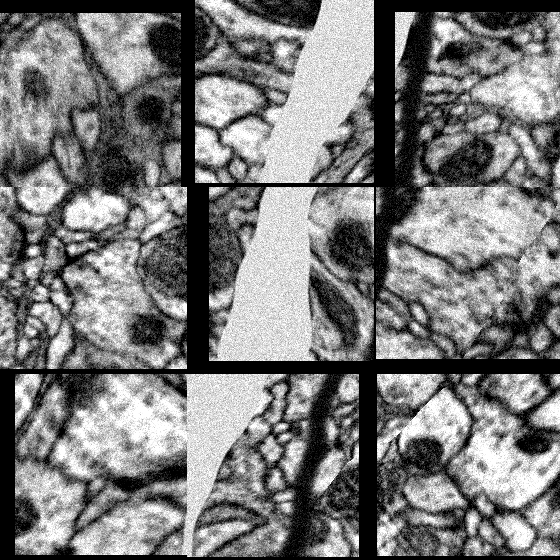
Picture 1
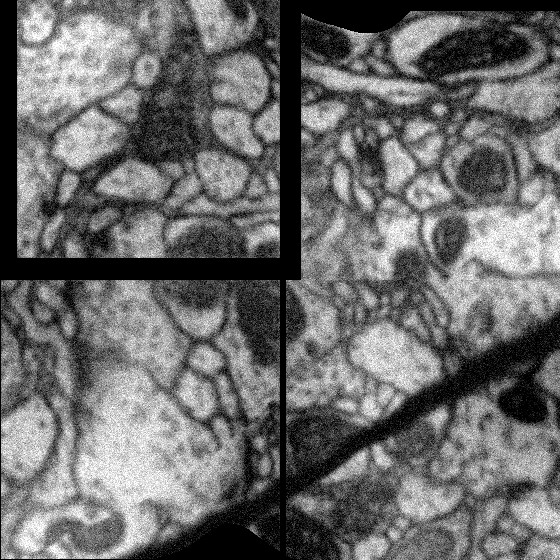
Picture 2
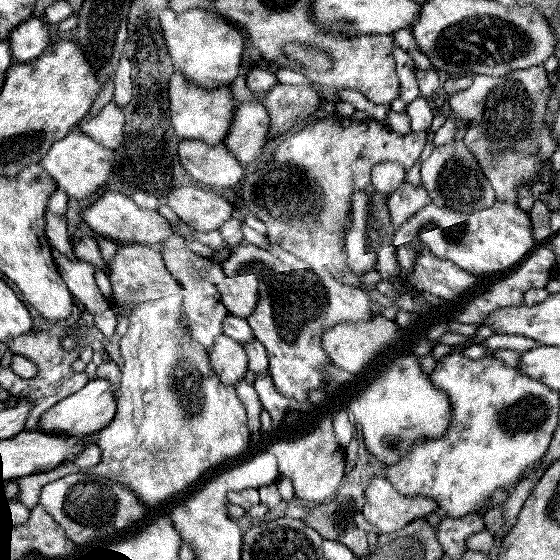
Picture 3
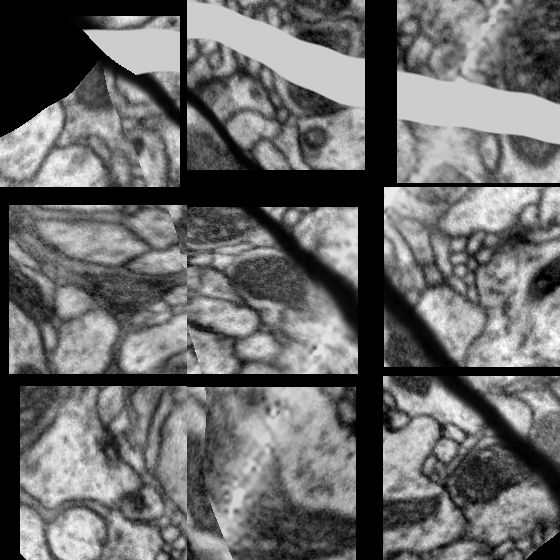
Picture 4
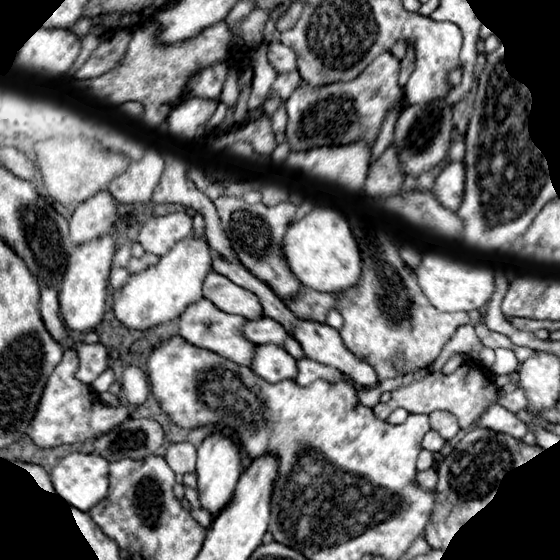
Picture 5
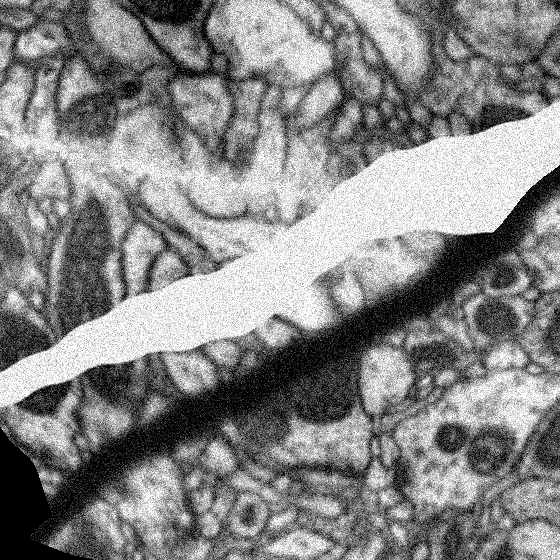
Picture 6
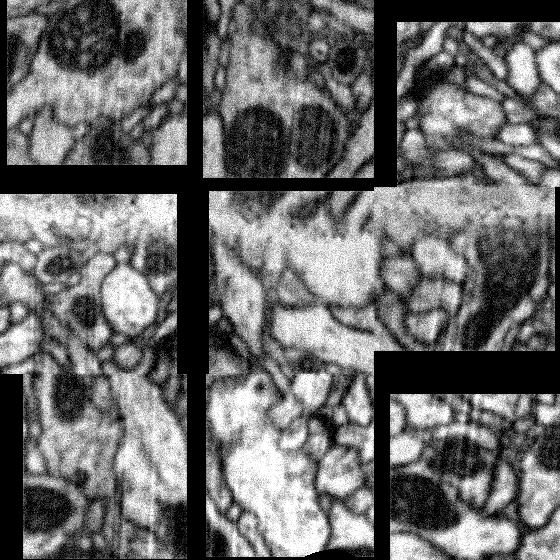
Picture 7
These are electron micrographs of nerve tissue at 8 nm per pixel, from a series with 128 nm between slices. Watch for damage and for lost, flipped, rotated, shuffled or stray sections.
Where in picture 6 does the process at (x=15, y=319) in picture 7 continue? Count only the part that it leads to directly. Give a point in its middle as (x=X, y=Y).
(x=528, y=240)

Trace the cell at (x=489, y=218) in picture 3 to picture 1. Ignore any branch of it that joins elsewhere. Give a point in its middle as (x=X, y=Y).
(x=472, y=210)

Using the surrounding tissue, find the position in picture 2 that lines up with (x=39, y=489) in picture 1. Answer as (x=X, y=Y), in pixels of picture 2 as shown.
(x=86, y=515)

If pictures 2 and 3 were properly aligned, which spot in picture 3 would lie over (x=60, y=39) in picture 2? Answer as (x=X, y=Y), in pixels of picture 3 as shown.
(x=47, y=58)

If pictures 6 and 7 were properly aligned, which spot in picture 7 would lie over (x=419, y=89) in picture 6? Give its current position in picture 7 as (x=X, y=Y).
(x=158, y=446)

